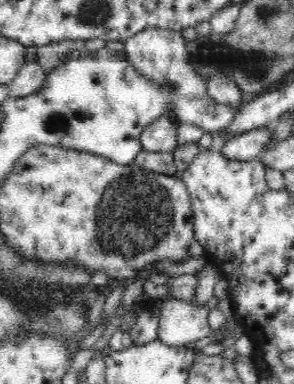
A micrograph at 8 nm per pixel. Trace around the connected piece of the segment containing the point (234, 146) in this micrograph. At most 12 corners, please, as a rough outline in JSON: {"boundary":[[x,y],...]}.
{"boundary":[[272,128],[241,133],[219,146],[229,160],[247,162],[265,151]]}

